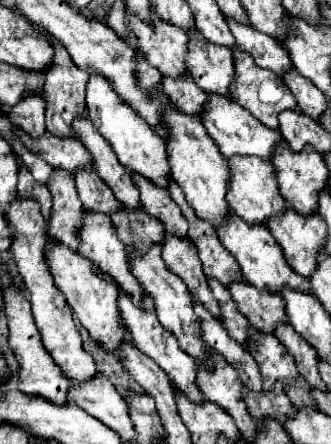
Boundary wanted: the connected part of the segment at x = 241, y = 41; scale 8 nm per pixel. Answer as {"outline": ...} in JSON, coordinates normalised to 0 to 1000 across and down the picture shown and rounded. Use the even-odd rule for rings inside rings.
{"outline":[[[686,41],[686,50],[692,50],[692,63],[704,68],[704,81],[716,86],[716,99],[764,126],[776,149],[825,158],[843,176],[855,176],[855,167],[873,153],[885,153],[873,122],[825,86],[813,86],[807,77],[795,77],[758,59],[722,54],[710,45]]]}

